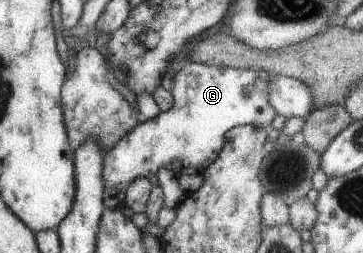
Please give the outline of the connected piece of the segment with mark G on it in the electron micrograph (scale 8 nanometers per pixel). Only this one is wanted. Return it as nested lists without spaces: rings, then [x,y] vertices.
[[[186,63],[172,77],[170,90],[173,105],[169,111],[161,112],[158,117],[146,123],[138,123],[134,131],[124,135],[112,149],[104,155],[102,163],[103,200],[107,205],[123,205],[122,196],[130,183],[140,177],[152,177],[162,167],[168,167],[174,174],[185,169],[186,174],[204,174],[212,163],[216,162],[226,141],[226,133],[234,127],[254,125],[262,129],[271,129],[271,122],[277,117],[270,105],[270,79],[274,74],[262,69],[226,68],[200,63]]]

